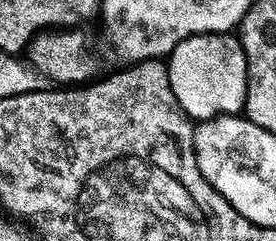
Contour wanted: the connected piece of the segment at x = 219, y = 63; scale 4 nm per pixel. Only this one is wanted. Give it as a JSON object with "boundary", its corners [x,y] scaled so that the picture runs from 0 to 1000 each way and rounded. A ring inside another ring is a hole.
{"boundary":[[[736,133],[717,149],[678,158],[649,174],[649,191],[634,191],[634,207],[612,220],[605,261],[620,373],[634,373],[634,407],[688,498],[703,506],[761,498],[801,469],[859,473],[884,452],[895,373],[895,241],[880,224],[873,170],[855,145],[822,133]]]}

